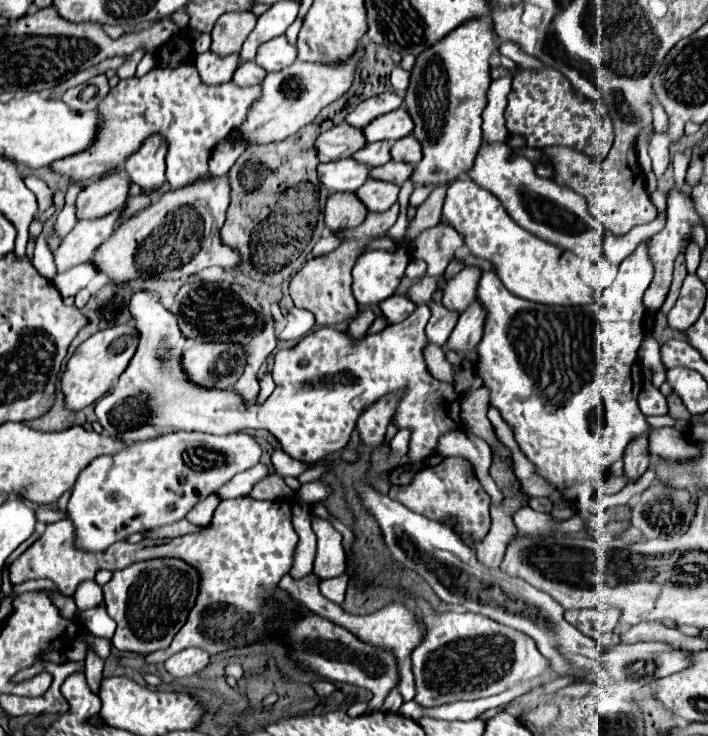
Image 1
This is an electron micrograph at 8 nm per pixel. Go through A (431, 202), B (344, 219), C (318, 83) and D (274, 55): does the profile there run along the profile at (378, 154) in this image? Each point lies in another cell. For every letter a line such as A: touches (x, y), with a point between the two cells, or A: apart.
A: apart
B: apart
C: apart
D: apart

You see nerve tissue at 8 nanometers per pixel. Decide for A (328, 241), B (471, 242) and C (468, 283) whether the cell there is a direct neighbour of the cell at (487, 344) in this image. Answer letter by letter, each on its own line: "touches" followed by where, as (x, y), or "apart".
A: apart
B: touches (529, 299)
C: touches (478, 285)

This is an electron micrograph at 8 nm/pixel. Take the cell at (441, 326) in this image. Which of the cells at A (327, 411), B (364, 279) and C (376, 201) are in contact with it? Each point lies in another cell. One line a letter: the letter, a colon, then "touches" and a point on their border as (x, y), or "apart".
A: touches (427, 322)
B: apart
C: apart

